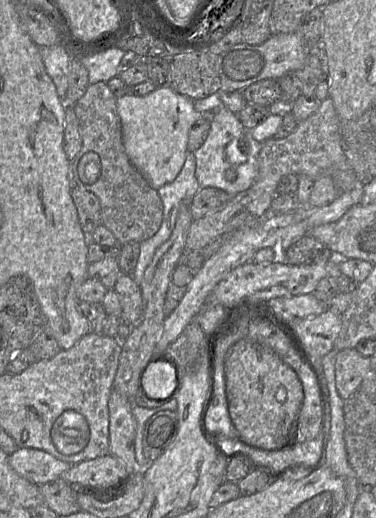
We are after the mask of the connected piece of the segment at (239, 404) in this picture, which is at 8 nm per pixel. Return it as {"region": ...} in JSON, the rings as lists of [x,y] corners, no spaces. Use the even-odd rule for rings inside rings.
{"region":[[[251,340],[238,341],[227,354],[225,378],[229,415],[244,443],[278,450],[294,442],[303,386],[296,372],[271,348]]]}

